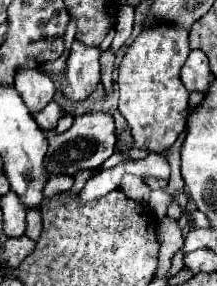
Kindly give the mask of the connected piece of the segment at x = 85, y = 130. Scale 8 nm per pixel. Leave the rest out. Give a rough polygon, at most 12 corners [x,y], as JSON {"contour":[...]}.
{"contour":[[110,112],[48,132],[48,172],[96,170],[114,154]]}

